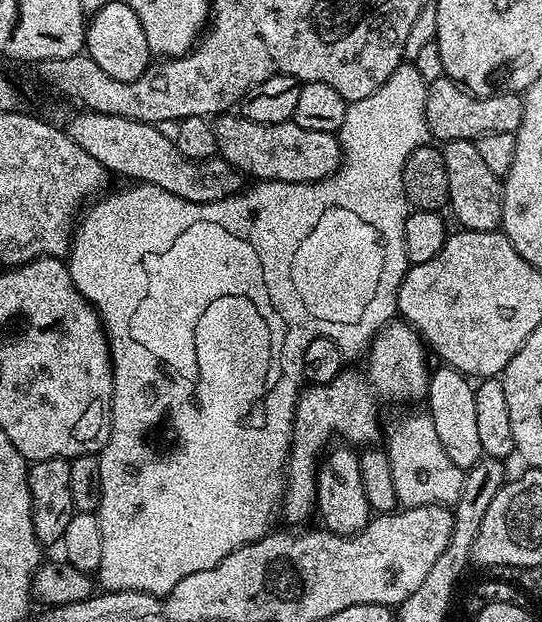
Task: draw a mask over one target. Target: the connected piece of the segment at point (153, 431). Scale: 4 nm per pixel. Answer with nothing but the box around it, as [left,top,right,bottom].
[67,62,430,597]

